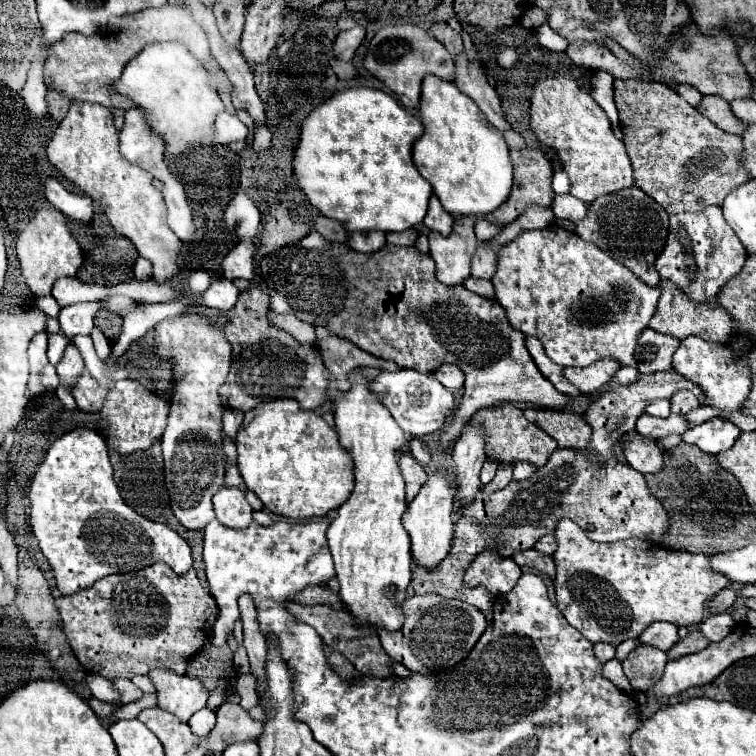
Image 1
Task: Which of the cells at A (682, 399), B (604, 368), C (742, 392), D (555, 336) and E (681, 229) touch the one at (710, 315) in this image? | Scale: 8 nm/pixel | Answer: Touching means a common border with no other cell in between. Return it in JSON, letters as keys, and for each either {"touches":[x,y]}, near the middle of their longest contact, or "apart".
{"A":"apart","B":"apart","C":{"touches":[704,339]},"D":{"touches":[656,306]},"E":{"touches":[684,292]}}

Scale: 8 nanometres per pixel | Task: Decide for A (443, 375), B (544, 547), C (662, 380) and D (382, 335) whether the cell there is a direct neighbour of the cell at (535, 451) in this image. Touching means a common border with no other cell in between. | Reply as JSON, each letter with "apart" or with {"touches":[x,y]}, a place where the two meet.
{"A":"apart","B":"apart","C":{"touches":[547,459]},"D":{"touches":[490,406]}}

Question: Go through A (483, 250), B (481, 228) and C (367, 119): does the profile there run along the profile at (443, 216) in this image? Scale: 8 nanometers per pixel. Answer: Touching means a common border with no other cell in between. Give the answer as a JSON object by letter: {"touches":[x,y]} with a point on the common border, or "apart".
{"A":"apart","B":"apart","C":{"touches":[427,208]}}

